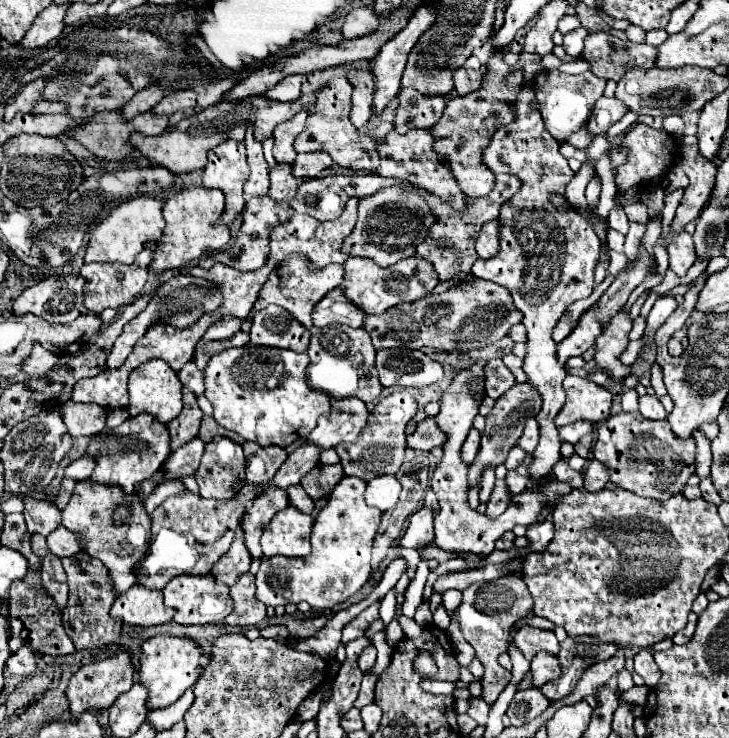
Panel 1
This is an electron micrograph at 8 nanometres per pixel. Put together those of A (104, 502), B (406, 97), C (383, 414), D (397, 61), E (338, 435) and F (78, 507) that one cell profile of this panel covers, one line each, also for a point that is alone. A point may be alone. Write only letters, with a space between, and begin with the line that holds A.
A F
B
C
D
E

